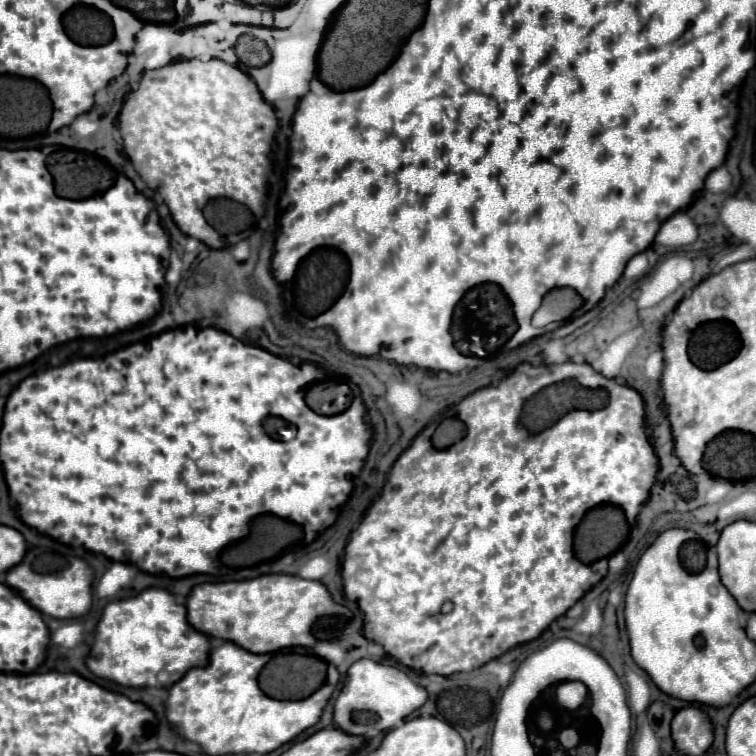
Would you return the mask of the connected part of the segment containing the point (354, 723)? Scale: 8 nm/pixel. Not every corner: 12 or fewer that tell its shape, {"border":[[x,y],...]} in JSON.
{"border":[[356,661],[334,725],[374,735],[400,725],[428,695],[398,667]]}

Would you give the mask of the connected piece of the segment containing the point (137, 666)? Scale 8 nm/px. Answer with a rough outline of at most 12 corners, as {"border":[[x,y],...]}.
{"border":[[150,587],[104,607],[86,665],[170,687],[206,665],[206,635]]}

